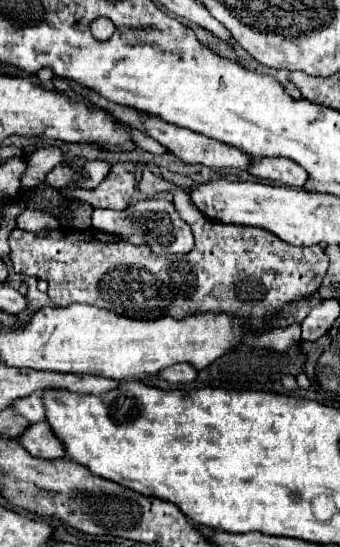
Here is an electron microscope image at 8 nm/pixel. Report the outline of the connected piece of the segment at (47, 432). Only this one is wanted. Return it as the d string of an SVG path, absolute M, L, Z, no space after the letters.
M37 422L33 424L21 438L19 442L37 458L63 458L65 456L65 446L63 442L53 434L51 426L47 422Z

